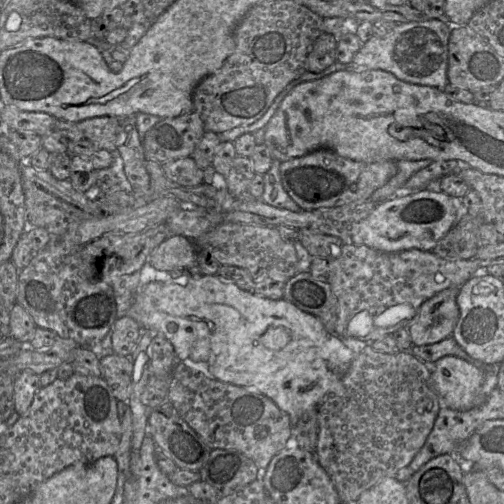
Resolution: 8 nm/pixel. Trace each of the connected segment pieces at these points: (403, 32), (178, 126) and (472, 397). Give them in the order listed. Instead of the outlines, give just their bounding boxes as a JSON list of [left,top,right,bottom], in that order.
[[348,19,452,89],[143,111,204,164],[424,355,486,411]]

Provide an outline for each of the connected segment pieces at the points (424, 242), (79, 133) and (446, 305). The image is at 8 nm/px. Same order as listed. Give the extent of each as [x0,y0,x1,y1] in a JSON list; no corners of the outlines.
[[352,191,456,253],[56,116,121,152],[406,288,459,345]]

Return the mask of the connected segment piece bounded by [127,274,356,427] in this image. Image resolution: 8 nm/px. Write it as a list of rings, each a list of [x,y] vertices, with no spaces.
[[[202,274],[200,276],[189,276],[186,285],[158,281],[149,282],[144,286],[138,285],[133,304],[127,312],[127,316],[134,318],[143,329],[156,329],[162,332],[173,345],[178,361],[183,361],[189,367],[192,367],[207,376],[214,377],[219,381],[240,386],[270,398],[282,411],[292,418],[293,427],[295,426],[295,421],[303,413],[310,409],[315,409],[324,400],[327,393],[332,392],[334,388],[338,386],[338,382],[348,371],[356,355],[342,342],[339,336],[333,332],[328,332],[320,319],[315,315],[300,309],[284,298],[273,300],[259,296],[253,291],[248,292],[242,290],[236,284],[225,281],[218,275]]]

